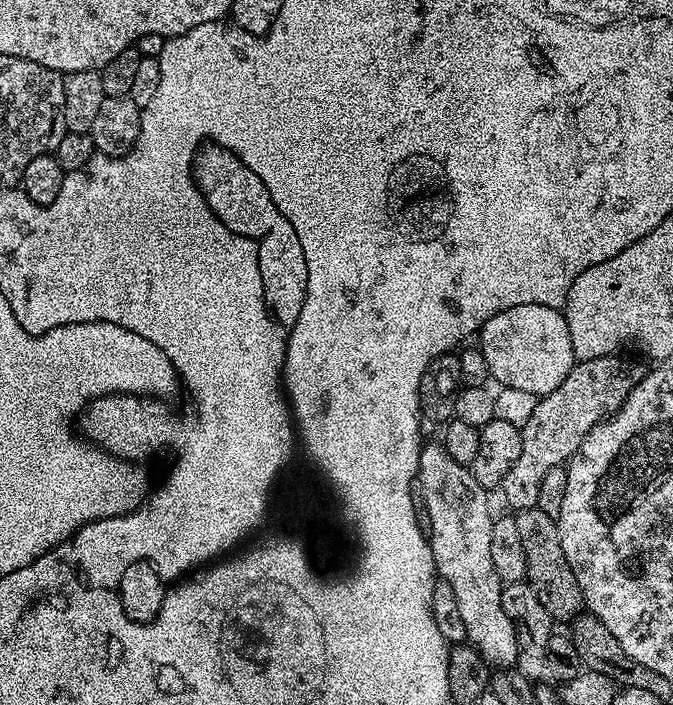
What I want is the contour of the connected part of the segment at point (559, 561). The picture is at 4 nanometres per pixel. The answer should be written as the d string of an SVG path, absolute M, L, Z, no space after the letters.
M522 508L515 513L518 524L518 535L526 554L527 584L538 594L538 602L550 614L553 621L571 622L585 611L584 595L578 586L578 578L574 578L574 570L570 570L570 562L566 562L566 554L562 554L562 538L560 525L550 515L534 508Z

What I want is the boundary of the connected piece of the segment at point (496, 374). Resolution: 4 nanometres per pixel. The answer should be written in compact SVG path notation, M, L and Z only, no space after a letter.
M523 304L494 314L494 318L487 320L480 328L478 347L482 358L486 360L489 377L493 381L497 380L500 388L526 390L537 398L558 390L558 386L566 382L566 374L570 374L577 361L574 346L570 346L570 330L563 311L545 304Z

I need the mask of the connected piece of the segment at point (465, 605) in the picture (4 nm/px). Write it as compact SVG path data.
M436 442L436 444L428 445L425 443L423 447L421 447L420 467L418 469L418 496L422 501L423 511L424 508L428 511L428 520L426 516L427 538L428 544L432 547L432 553L434 554L436 571L439 579L450 582L450 587L454 589L454 598L458 601L458 610L462 614L462 622L466 622L466 634L468 635L467 643L475 647L478 654L480 654L485 662L493 669L513 667L513 665L517 663L516 659L521 659L522 653L518 646L518 642L516 641L516 631L514 630L514 626L510 622L510 618L506 618L506 610L502 610L502 585L498 578L498 570L494 570L494 561L490 559L490 530L492 529L494 516L493 513L488 513L489 493L474 479L474 477L472 477L471 467L454 462L454 458L450 458L450 454L446 454L443 443Z

